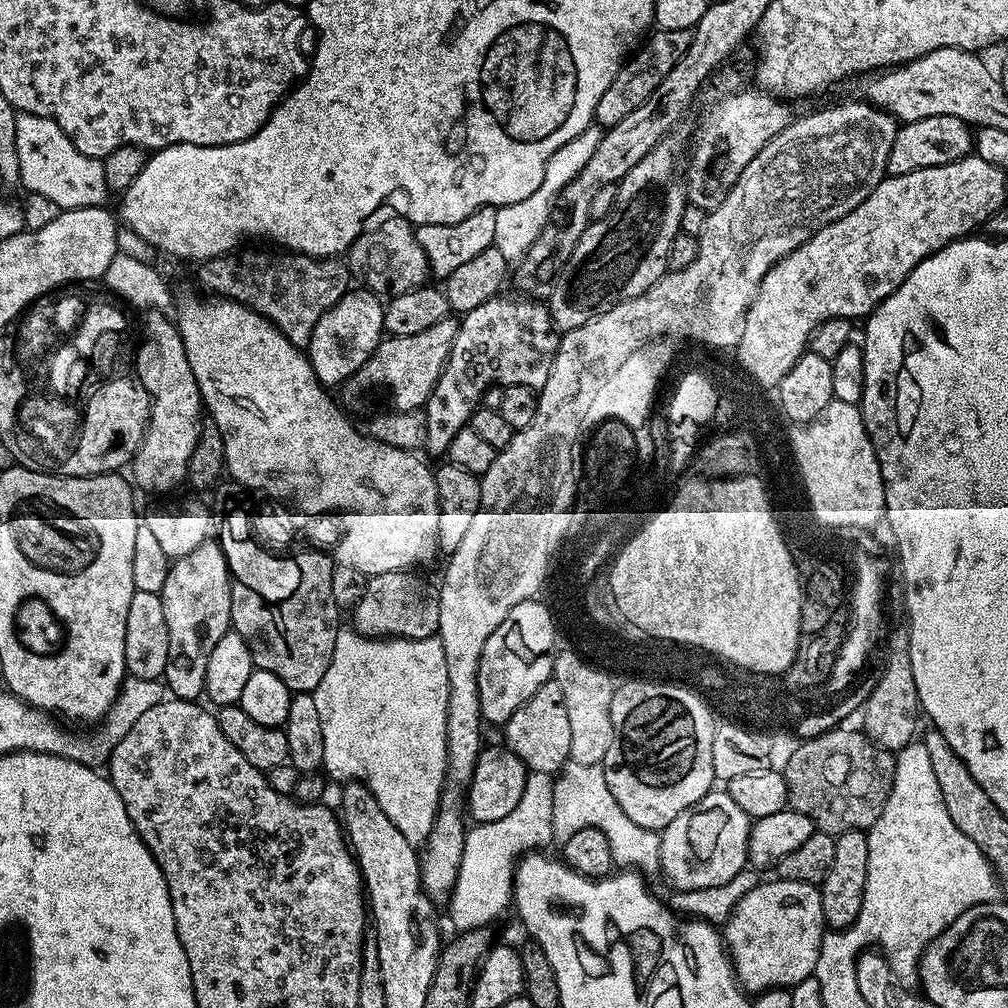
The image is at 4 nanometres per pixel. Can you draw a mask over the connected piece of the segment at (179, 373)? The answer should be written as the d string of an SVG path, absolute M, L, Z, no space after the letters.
M160 310L149 311L147 316L148 336L156 347L156 356L160 361L146 379L148 395L152 397L152 413L148 419L148 429L130 461L131 479L137 489L168 492L180 483L183 485L188 475L190 454L194 454L202 423L202 401L200 387L194 378L194 370L190 370L184 343L175 323L169 317L167 320L164 317L167 315Z

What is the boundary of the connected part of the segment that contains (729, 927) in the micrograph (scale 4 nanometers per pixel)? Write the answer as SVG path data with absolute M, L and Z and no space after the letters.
M772 878L769 884L757 883L750 894L738 901L722 928L722 940L735 967L740 987L748 994L759 994L770 988L787 988L802 982L816 971L822 938L826 931L822 914L822 898L817 885Z

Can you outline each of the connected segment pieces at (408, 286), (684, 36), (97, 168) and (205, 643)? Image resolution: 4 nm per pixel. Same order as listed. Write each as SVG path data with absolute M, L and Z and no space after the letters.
M392 216L382 221L377 228L369 227L361 232L346 253L348 271L357 281L364 283L361 285L367 291L381 298L391 298L415 288L423 288L430 280L428 259L422 246L418 246L416 228L405 217L404 220L400 216Z
M693 29L653 31L639 45L635 55L627 62L621 63L614 82L610 82L610 86L606 86L606 94L602 94L602 98L598 98L595 123L601 129L610 129L616 123L621 122L626 115L637 110L638 106L642 106L654 94L654 90L658 89L659 83L670 74L670 70L677 66L679 60L690 49L692 34Z
M21 112L16 117L16 125L14 126L14 142L15 142L15 150L19 160L19 172L21 185L25 185L25 189L28 192L40 193L44 197L50 199L63 211L68 211L70 209L78 209L78 208L94 208L101 207L106 201L106 196L109 197L110 191L107 186L107 182L105 180L105 168L104 163L101 159L97 157L88 156L82 154L80 150L72 142L70 142L70 138L63 132L60 127L56 125L50 118L42 118L41 116L35 116L34 114L30 114L29 112Z
M205 542L185 556L171 561L166 574L166 586L159 593L162 610L166 610L166 630L170 634L170 654L166 658L166 670L162 680L175 699L193 702L201 699L206 678L206 662L210 662L210 650L214 650L214 646L218 646L218 638L222 638L230 630L232 585L228 563L219 543Z

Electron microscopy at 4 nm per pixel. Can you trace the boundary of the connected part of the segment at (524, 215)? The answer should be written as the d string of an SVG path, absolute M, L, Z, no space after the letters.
M589 126L585 132L578 134L566 146L562 146L546 162L546 174L542 178L542 186L517 204L503 204L496 209L496 221L494 222L494 246L509 262L519 262L534 246L534 242L544 233L550 223L550 217L554 212L554 205L557 203L559 194L565 186L582 170L590 156L598 146L601 129L596 126Z

